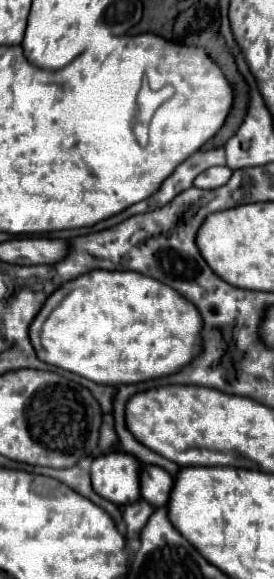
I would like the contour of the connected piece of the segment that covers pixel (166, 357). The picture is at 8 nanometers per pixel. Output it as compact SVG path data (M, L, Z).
M93 270L47 298L29 336L43 362L97 384L119 386L163 378L193 362L201 352L201 326L199 308L171 286L141 272Z

